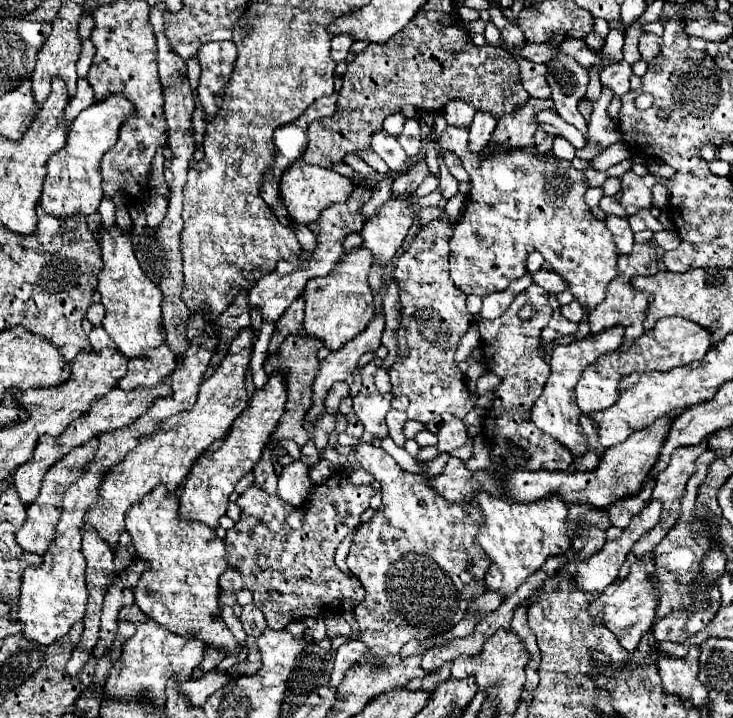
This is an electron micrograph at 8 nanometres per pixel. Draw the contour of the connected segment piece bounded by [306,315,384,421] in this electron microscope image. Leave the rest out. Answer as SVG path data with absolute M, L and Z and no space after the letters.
M376 315L360 337L348 341L348 345L340 349L340 353L330 353L324 361L320 361L320 371L314 381L314 403L306 415L308 421L316 421L324 411L324 399L332 383L348 379L354 373L360 357L368 351L374 351L380 345L382 331L384 331L384 315Z

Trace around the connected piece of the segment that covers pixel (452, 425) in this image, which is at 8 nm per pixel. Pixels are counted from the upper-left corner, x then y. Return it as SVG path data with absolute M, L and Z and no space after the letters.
M452 419L440 427L436 447L440 453L448 453L456 447L462 447L466 441L468 441L468 435L466 435L466 427L464 427L462 419Z

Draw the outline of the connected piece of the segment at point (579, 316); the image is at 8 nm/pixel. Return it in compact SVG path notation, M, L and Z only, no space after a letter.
M574 301L574 303L570 303L570 305L560 307L560 313L562 313L568 321L580 323L580 321L584 319L584 315L586 315L586 309L584 309L582 305L578 305L578 301Z

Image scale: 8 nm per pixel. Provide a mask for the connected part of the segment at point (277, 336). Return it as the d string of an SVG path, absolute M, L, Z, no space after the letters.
M298 297L286 309L284 317L280 317L280 321L276 321L276 329L274 329L274 335L272 335L272 341L270 341L270 353L274 353L288 335L296 333L302 327L302 321L304 321L304 299Z

